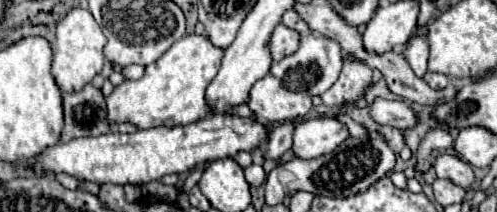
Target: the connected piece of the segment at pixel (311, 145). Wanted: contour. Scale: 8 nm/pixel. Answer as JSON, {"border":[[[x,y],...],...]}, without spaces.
{"border":[[[337,117],[307,119],[293,133],[293,151],[301,159],[315,159],[335,151],[349,137],[349,129]]]}

